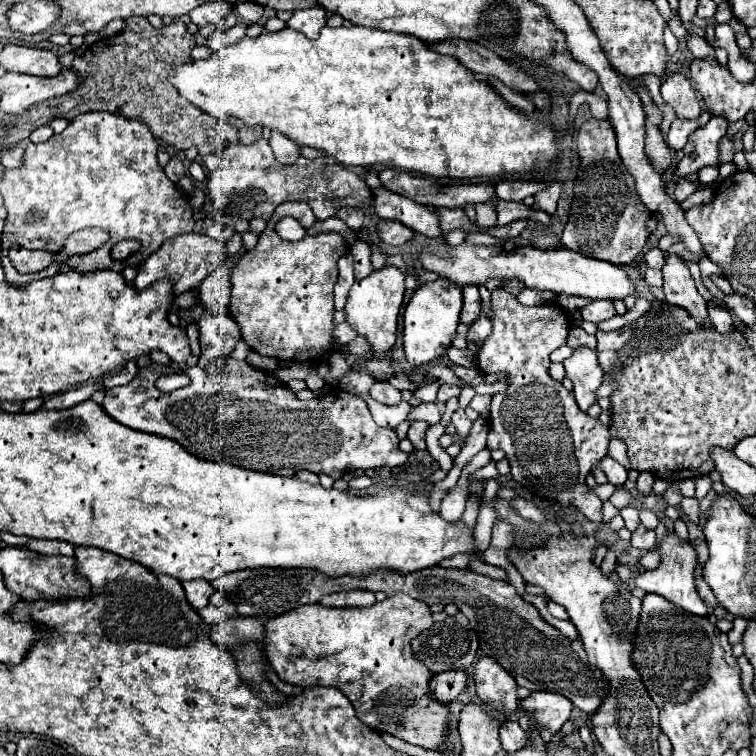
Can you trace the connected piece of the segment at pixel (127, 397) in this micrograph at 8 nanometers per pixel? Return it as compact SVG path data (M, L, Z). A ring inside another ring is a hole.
M198 304L190 312L182 310L180 318L196 318L200 326L202 356L198 364L204 366L210 358L226 358L226 366L220 374L214 374L212 386L196 384L168 394L154 386L154 382L164 374L162 370L140 370L130 384L106 390L102 406L106 414L120 424L140 432L174 438L190 454L204 460L282 476L294 476L296 470L304 468L338 480L346 474L346 468L396 468L408 460L408 454L398 448L400 440L396 432L392 428L378 426L360 396L332 388L312 400L298 400L288 386L274 378L274 374L234 360L230 354L234 344L240 340L240 328L226 312L208 314L202 304Z

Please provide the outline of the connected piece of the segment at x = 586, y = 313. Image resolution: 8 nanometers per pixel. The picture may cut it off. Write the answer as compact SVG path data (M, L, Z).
M592 300L582 308L582 320L590 320L590 322L596 322L596 324L612 318L614 314L616 312L614 312L614 306L612 306L610 300Z

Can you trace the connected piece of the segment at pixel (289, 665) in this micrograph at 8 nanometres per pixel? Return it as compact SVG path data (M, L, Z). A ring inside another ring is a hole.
M406 594L390 596L368 608L328 608L322 604L298 606L266 622L266 656L276 674L290 684L304 686L334 686L352 702L356 716L376 732L388 732L404 742L426 750L440 750L448 736L448 704L436 700L430 692L432 672L410 652L410 640L434 624L428 604Z

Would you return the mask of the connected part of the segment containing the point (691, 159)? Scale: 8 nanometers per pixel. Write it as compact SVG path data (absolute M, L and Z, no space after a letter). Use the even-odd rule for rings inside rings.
M712 116L704 128L696 130L684 146L684 158L678 162L674 176L684 178L686 174L698 172L704 166L718 166L718 142L726 134L726 130L728 120L722 116Z

